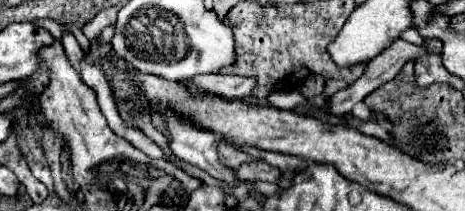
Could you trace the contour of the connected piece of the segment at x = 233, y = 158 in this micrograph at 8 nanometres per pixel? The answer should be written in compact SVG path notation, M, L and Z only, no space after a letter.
M224 140L218 142L218 156L220 156L220 164L224 164L228 168L236 168L244 162L252 162L252 156L236 150L232 144L228 144Z

